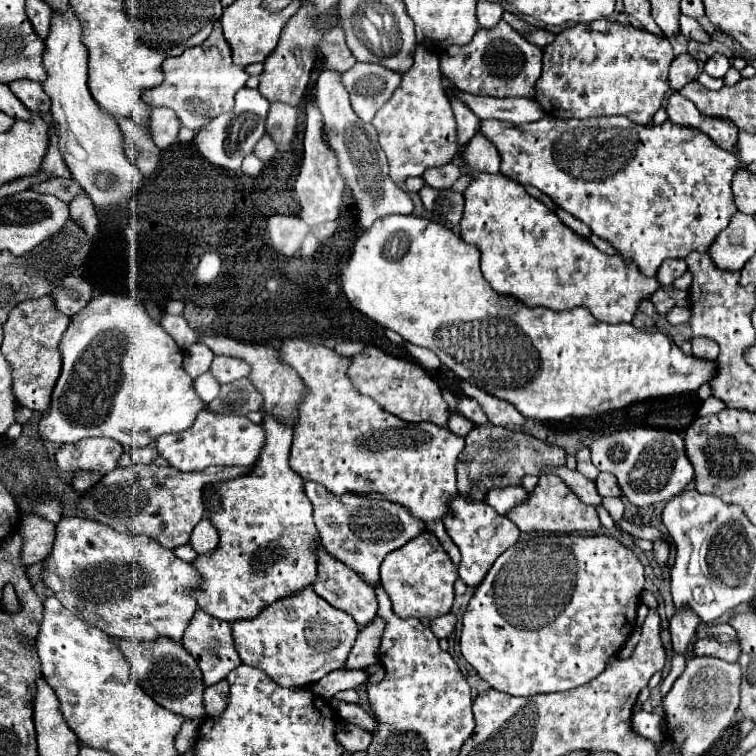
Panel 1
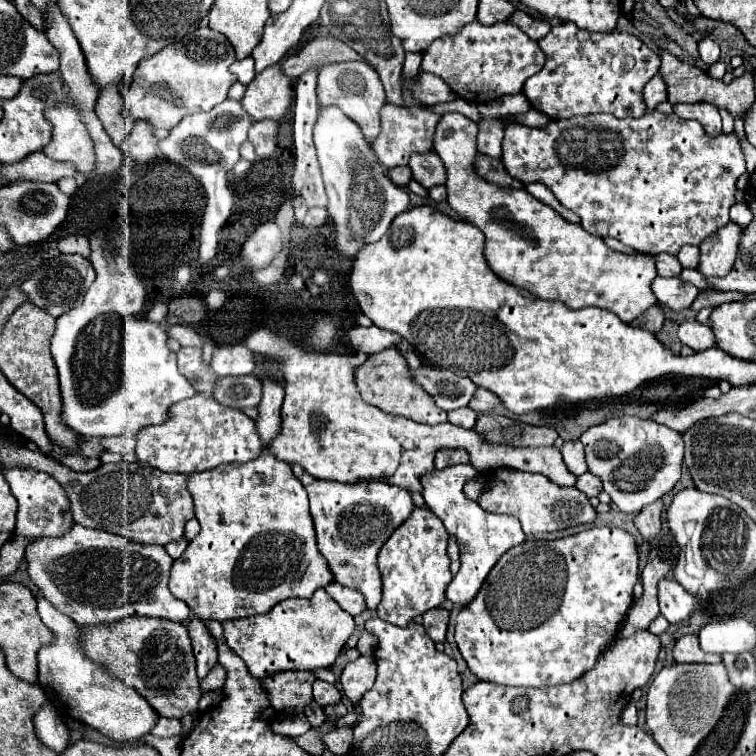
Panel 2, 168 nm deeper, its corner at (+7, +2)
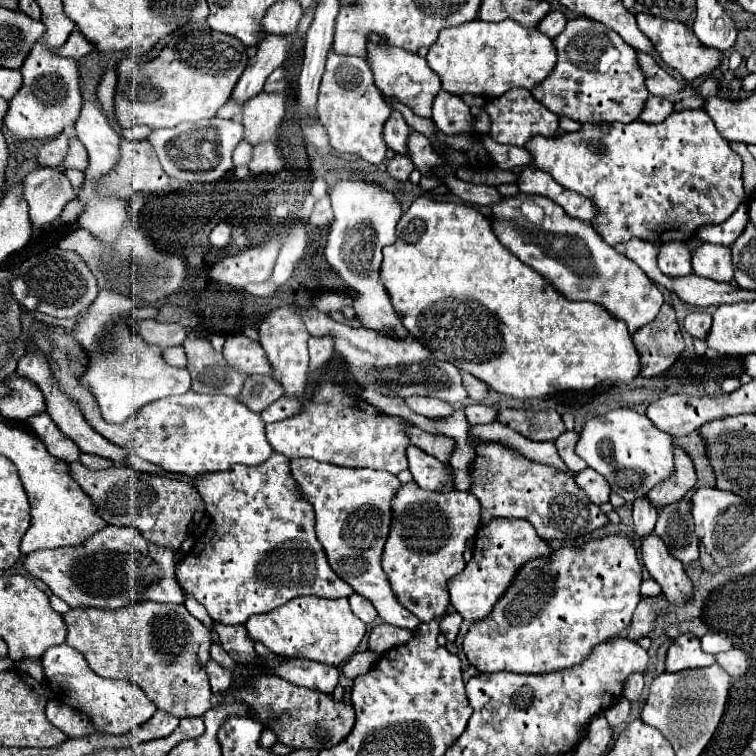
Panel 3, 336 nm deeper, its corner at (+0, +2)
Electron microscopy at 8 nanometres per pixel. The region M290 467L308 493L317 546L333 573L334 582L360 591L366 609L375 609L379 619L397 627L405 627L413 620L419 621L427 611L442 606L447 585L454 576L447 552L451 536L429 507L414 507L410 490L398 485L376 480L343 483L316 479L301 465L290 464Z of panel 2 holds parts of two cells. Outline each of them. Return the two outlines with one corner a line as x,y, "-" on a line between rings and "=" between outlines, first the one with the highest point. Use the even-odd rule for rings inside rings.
290,464
290,467
308,493
317,546
333,573
334,582
360,591
366,609
377,610
382,599
378,553
395,529
413,512
410,490
376,480
343,483
316,479
301,465
=
414,507
410,517
395,529
378,553
382,580
382,599
376,610
379,619
405,627
413,620
421,620
427,611
442,606
447,585
454,576
447,552
450,540
447,528
429,507

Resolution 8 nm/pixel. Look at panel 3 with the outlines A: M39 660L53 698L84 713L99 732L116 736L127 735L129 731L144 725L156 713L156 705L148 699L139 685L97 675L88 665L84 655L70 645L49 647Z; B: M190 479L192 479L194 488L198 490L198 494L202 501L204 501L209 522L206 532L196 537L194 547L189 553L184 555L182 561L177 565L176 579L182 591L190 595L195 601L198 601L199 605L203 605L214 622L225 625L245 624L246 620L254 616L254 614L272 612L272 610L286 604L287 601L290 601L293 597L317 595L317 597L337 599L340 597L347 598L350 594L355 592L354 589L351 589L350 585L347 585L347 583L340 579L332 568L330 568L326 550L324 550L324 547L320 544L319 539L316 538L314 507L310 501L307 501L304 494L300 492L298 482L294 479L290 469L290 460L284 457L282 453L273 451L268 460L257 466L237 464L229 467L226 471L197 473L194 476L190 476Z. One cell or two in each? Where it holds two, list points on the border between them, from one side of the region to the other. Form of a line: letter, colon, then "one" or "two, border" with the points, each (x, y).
A: one
B: one

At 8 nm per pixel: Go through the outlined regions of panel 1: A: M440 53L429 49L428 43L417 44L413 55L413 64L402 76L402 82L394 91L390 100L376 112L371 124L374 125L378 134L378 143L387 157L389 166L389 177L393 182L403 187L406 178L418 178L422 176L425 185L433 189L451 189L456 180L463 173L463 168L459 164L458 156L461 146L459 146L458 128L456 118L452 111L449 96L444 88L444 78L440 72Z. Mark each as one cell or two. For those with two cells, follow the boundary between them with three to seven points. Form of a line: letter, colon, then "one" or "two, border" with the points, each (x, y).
A: two, border (457, 159), (452, 159), (441, 166), (428, 168), (420, 175)

